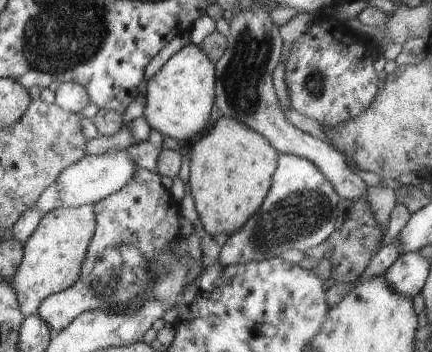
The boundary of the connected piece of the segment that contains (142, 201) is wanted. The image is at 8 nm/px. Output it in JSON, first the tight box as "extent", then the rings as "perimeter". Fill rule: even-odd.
{"extent":[37,166,180,334],"perimeter":[[[136,166],[128,182],[113,191],[112,194],[96,201],[93,204],[95,214],[95,229],[92,233],[86,254],[84,254],[83,265],[80,266],[78,280],[61,290],[50,294],[40,302],[37,310],[38,318],[44,324],[48,324],[52,334],[60,332],[73,318],[86,310],[112,310],[120,311],[126,308],[134,309],[142,306],[149,298],[150,272],[148,262],[156,260],[160,250],[170,244],[174,238],[180,236],[178,228],[179,206],[169,189],[162,186],[160,176],[144,168]]]}

